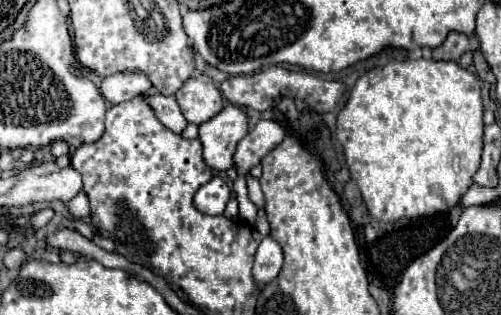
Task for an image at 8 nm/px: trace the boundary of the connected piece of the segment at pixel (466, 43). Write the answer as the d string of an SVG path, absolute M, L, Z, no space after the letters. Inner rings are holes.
M448 33L446 41L434 49L436 61L460 61L460 55L464 51L478 49L478 37L476 35L464 35L464 33Z

